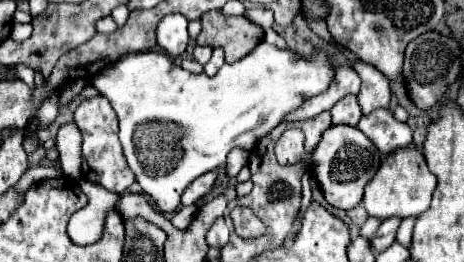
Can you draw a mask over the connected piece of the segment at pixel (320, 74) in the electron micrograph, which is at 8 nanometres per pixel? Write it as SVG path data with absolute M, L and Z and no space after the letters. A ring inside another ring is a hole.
M261 42L259 48L249 52L245 58L233 64L223 64L213 78L203 72L191 74L183 70L165 52L141 52L125 56L123 60L103 68L93 76L91 84L111 102L113 110L117 112L119 140L137 182L157 202L161 212L175 212L181 204L183 190L195 178L223 166L233 148L253 150L255 144L275 130L291 110L297 110L303 100L325 92L333 78L335 66L331 64L327 50L315 48L311 56L301 56L295 50L279 50L273 44Z

